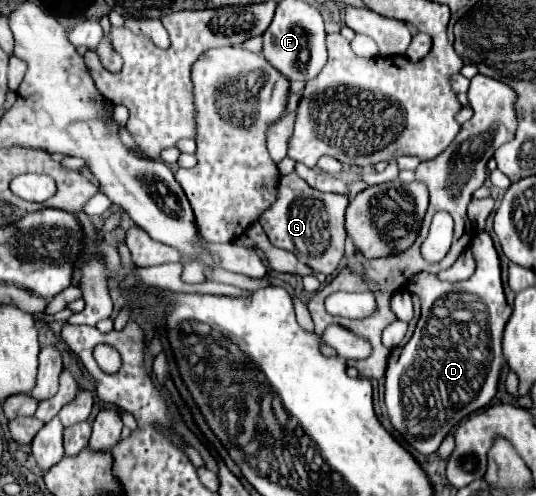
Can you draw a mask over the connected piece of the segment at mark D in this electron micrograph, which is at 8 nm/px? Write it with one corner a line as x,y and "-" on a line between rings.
480,232
470,246
476,272
464,282
440,282
434,280
434,274
420,274
408,290
422,300
422,316
418,320
416,332
410,342
402,348
394,348
388,358
386,370
386,410
392,426
406,438
406,442
422,454
432,454
438,450
444,436
456,426
462,418
474,410
486,406
498,386
500,368
502,368
502,332
512,316
512,308
506,302
500,278
500,260
494,248
494,242
488,232

